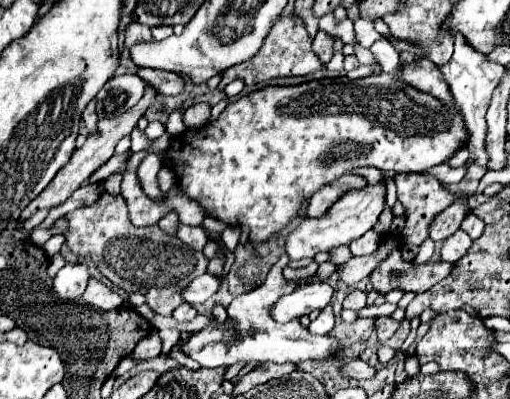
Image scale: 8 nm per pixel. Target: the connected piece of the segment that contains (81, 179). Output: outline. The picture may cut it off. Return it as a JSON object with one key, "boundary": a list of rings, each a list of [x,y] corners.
{"boundary":[[[145,84],[145,94],[141,96],[141,100],[133,106],[133,108],[129,108],[129,110],[125,110],[119,118],[111,118],[111,120],[99,120],[99,124],[97,124],[97,128],[99,128],[99,132],[97,134],[89,134],[89,138],[87,138],[87,144],[83,146],[83,148],[77,148],[75,150],[75,154],[71,156],[71,162],[67,164],[67,166],[63,166],[63,170],[59,170],[59,174],[53,178],[53,180],[48,184],[48,186],[43,190],[43,194],[39,194],[39,198],[35,198],[35,202],[31,202],[31,206],[27,206],[27,210],[23,210],[23,214],[21,214],[21,220],[27,220],[27,218],[31,218],[33,214],[37,214],[39,210],[43,210],[43,208],[53,208],[53,206],[59,206],[59,204],[63,204],[77,188],[81,188],[83,184],[87,184],[89,182],[89,178],[91,178],[91,174],[99,168],[99,166],[103,166],[111,156],[113,156],[113,152],[115,152],[115,146],[117,146],[117,142],[123,138],[123,136],[127,136],[127,134],[131,134],[131,130],[137,126],[137,120],[145,114],[145,110],[155,102],[155,98],[157,98],[157,92],[155,92],[155,88],[151,86],[151,84]]]}

